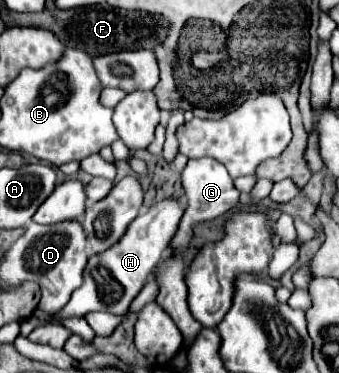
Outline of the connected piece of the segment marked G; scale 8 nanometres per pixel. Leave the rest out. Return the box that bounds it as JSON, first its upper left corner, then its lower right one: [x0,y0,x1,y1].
[170,157,240,253]

